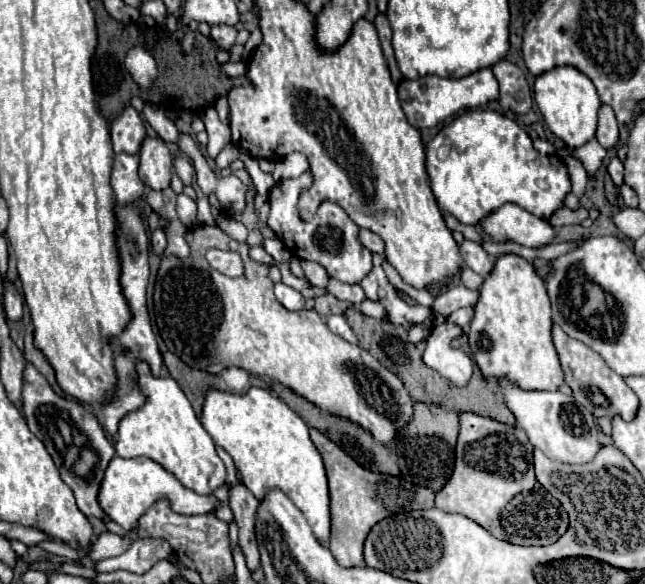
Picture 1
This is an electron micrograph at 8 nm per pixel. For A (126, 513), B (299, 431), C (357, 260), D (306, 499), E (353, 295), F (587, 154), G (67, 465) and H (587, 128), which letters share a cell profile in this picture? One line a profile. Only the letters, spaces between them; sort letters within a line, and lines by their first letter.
A
B D
C
E
F
G
H

